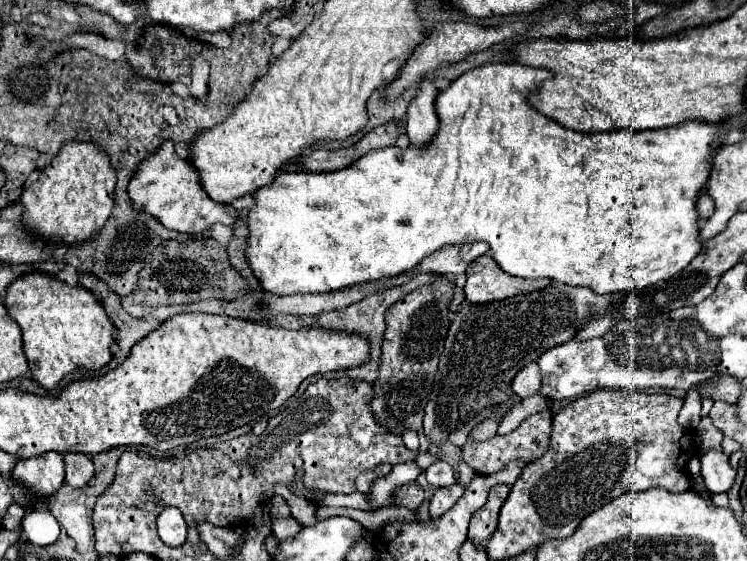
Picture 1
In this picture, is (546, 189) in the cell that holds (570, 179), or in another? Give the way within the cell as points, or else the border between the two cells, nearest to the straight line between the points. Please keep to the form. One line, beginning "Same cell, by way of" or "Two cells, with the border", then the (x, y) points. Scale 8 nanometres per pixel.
Same cell, by way of (558, 178)

